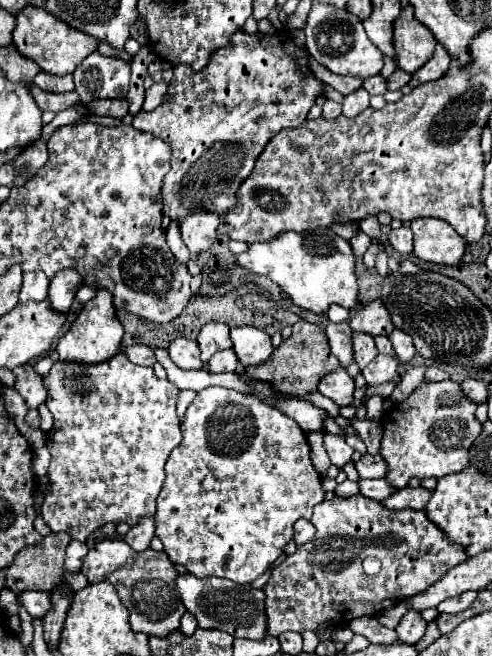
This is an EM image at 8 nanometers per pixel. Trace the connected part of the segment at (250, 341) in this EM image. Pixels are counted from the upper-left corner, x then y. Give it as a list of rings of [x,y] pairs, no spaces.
[[[233,327],[231,341],[239,361],[245,367],[257,367],[261,363],[267,363],[273,355],[271,337],[257,327]]]

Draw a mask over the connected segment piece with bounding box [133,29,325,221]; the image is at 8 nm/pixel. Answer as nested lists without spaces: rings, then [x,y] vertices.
[[[241,29],[233,33],[227,49],[219,49],[219,53],[211,57],[207,69],[195,73],[189,65],[175,65],[171,85],[161,105],[149,113],[139,111],[133,119],[135,129],[161,137],[171,147],[171,171],[161,183],[163,215],[171,221],[181,221],[199,211],[209,211],[219,217],[229,213],[237,205],[237,189],[251,175],[267,141],[281,129],[299,127],[307,119],[315,99],[323,95],[323,89],[325,85],[309,69],[305,47],[295,45],[287,31],[284,39],[281,34],[249,35]]]

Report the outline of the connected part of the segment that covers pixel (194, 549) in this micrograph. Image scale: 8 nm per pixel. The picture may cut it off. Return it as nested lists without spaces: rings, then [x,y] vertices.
[[[209,387],[209,389],[203,389],[197,393],[195,401],[189,405],[189,409],[185,413],[185,419],[181,423],[181,431],[183,431],[183,443],[171,451],[167,465],[165,465],[167,479],[165,479],[165,485],[157,497],[157,513],[155,513],[157,531],[155,531],[155,535],[163,541],[165,553],[169,555],[169,559],[173,563],[185,565],[187,571],[193,573],[195,577],[215,575],[215,577],[227,577],[227,579],[237,581],[237,583],[251,583],[261,573],[265,573],[265,569],[281,555],[283,547],[293,539],[295,521],[297,519],[311,519],[313,507],[325,499],[325,491],[321,487],[321,477],[313,469],[313,463],[309,459],[309,445],[307,445],[305,431],[291,417],[287,417],[285,413],[281,413],[279,409],[275,409],[271,405],[265,405],[261,399],[241,395],[233,389],[223,389],[223,387]]]

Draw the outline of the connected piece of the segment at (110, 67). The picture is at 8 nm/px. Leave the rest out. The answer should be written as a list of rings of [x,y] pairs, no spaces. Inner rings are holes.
[[[91,53],[73,73],[75,91],[83,103],[95,99],[125,99],[129,91],[131,65],[117,57]]]

